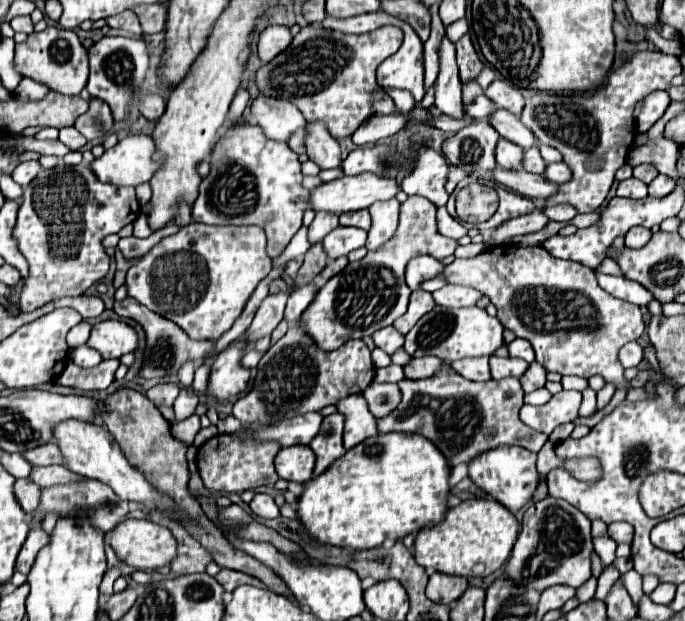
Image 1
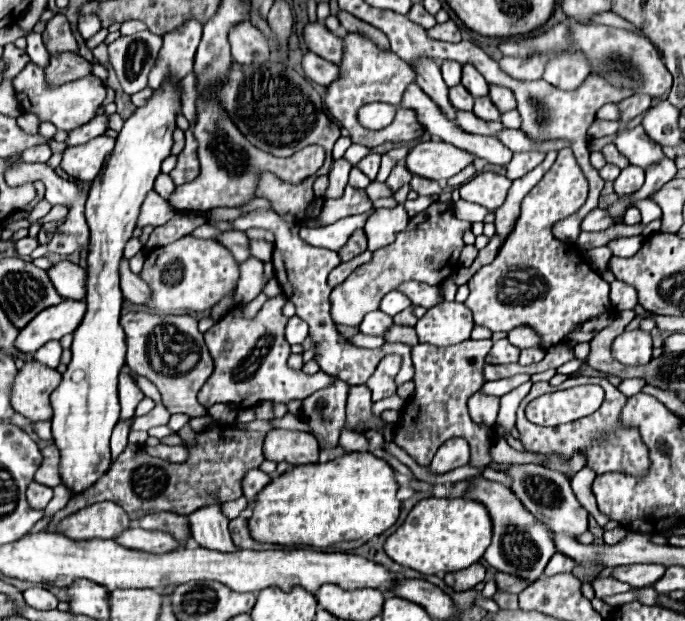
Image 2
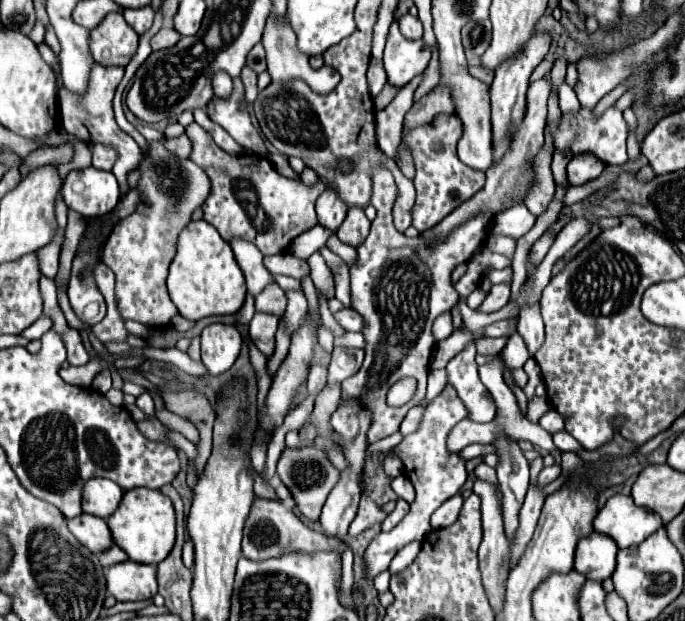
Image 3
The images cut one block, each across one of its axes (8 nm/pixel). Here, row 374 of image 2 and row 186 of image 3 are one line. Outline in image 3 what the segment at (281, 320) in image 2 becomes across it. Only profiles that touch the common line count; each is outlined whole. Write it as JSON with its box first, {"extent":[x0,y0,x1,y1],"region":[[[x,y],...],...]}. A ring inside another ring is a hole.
{"extent":[186,122,328,256],"region":[[[196,122],[186,126],[186,134],[192,142],[190,160],[208,174],[212,184],[208,200],[202,204],[204,220],[210,222],[226,242],[232,238],[248,238],[264,256],[272,256],[288,252],[298,234],[318,224],[314,202],[328,188],[324,186],[324,178],[318,178],[314,186],[306,186],[302,180],[290,180],[278,174],[272,162],[264,156],[230,156],[220,150],[212,136]]]}

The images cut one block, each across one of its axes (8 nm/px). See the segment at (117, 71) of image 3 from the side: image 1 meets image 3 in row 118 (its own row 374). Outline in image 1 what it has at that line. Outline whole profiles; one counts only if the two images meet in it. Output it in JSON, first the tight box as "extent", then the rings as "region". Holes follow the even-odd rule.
{"extent":[56,360,120,390],"region":[[[102,360],[96,368],[76,368],[76,364],[68,364],[64,372],[56,378],[62,386],[72,386],[80,390],[104,390],[114,382],[114,374],[120,366],[120,360]]]}

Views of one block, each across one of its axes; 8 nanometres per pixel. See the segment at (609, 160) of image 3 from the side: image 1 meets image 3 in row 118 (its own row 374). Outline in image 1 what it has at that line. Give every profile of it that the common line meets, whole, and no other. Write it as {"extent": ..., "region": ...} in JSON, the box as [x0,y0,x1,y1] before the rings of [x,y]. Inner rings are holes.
{"extent":[440,246,644,392],"region":[[[498,246],[474,258],[456,258],[440,272],[440,276],[444,276],[450,284],[470,286],[484,292],[490,298],[490,302],[498,308],[496,316],[502,322],[502,326],[506,330],[512,330],[518,338],[530,340],[530,344],[536,350],[536,362],[542,364],[546,372],[556,372],[562,376],[582,376],[582,378],[602,376],[606,382],[614,384],[616,390],[620,388],[626,392],[632,390],[630,382],[626,382],[624,378],[624,368],[618,362],[618,350],[644,334],[644,320],[638,306],[618,300],[608,292],[604,292],[598,286],[592,268],[572,264],[570,260],[556,260],[554,256],[548,256],[548,252],[544,252],[544,248],[540,246],[530,248]]]}

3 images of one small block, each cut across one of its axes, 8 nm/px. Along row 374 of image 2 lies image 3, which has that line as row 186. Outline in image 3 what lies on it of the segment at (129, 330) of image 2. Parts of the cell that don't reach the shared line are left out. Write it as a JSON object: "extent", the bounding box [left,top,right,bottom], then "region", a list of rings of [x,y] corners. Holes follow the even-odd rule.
{"extent":[102,142,210,328],"region":[[[150,142],[148,152],[140,160],[140,188],[144,190],[144,200],[138,204],[136,212],[128,218],[122,218],[110,232],[108,240],[102,246],[102,262],[110,266],[110,270],[116,274],[116,306],[120,310],[122,320],[136,320],[150,328],[166,328],[170,320],[178,314],[176,306],[172,304],[168,290],[166,290],[166,276],[168,276],[168,264],[172,262],[176,254],[176,240],[182,228],[190,222],[190,216],[210,194],[210,178],[206,172],[196,166],[190,158],[176,158],[170,154],[162,142]]]}

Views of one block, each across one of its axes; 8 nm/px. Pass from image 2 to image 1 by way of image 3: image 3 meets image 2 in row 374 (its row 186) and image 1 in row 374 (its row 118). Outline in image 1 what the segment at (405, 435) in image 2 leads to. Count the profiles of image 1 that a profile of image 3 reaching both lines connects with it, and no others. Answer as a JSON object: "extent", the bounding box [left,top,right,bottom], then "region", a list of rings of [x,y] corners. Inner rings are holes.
{"extent":[376,364,548,466],"region":[[[450,364],[440,368],[432,378],[424,380],[400,380],[402,402],[396,412],[376,420],[378,432],[412,432],[428,438],[448,460],[448,466],[468,464],[482,452],[498,446],[520,446],[530,452],[538,452],[548,436],[536,432],[520,422],[518,408],[524,404],[524,390],[520,380],[514,377],[486,382],[470,382],[452,370]]]}

